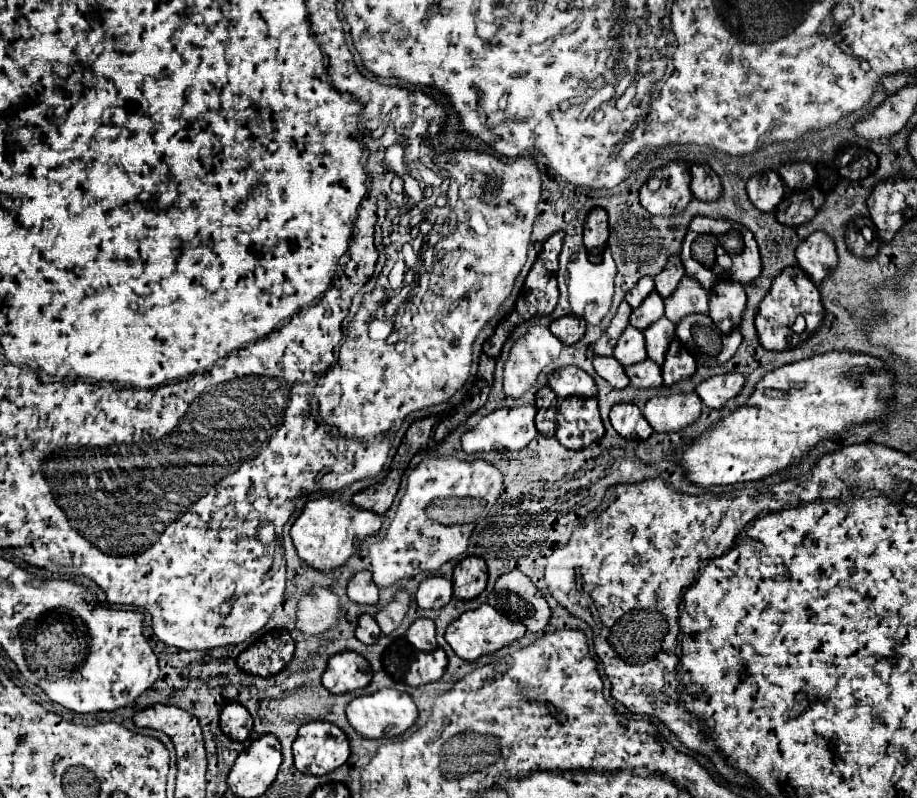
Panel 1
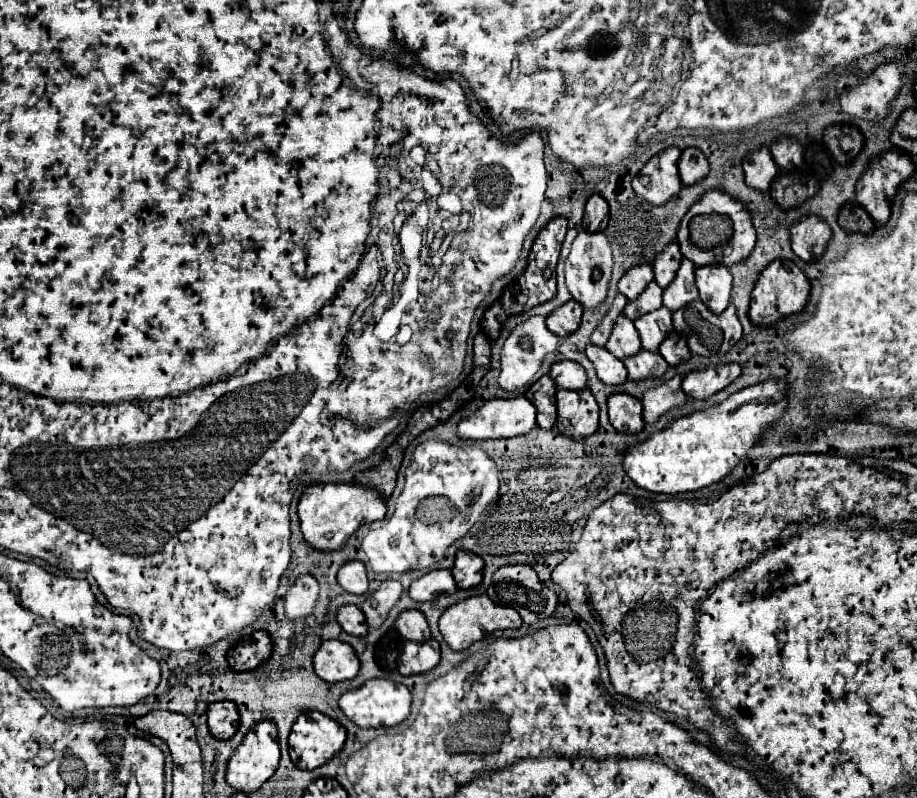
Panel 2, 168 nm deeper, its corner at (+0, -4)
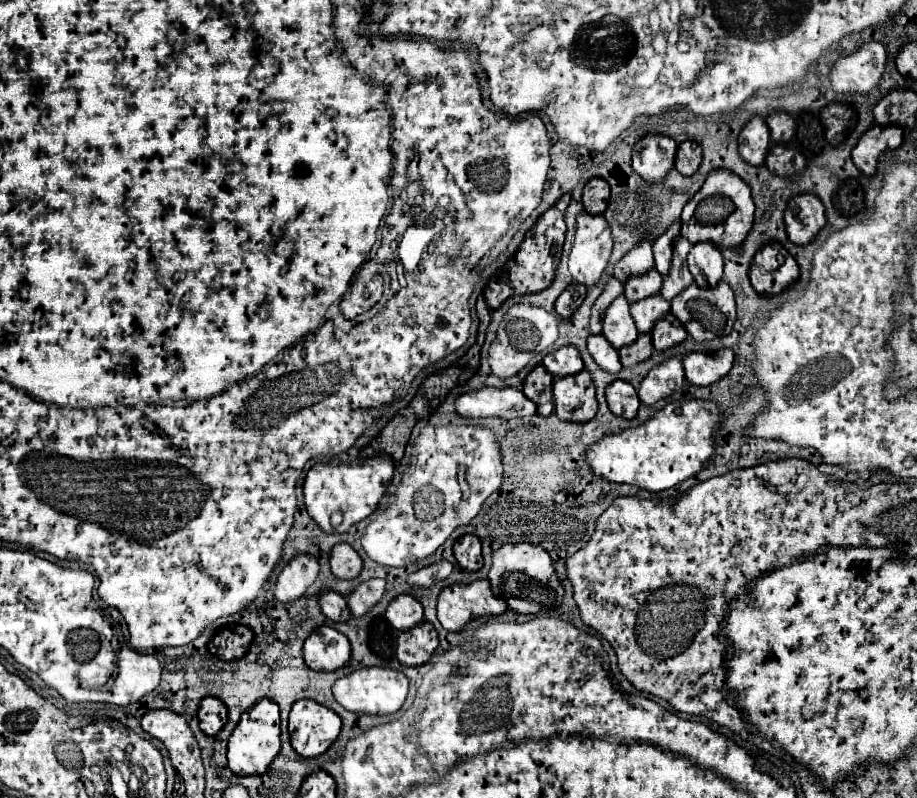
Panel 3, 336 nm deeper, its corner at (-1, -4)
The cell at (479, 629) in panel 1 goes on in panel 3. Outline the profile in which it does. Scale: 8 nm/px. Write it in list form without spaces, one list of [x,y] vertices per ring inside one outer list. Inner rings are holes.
[[[486,579],[474,581],[470,585],[452,585],[438,597],[438,621],[450,633],[460,633],[476,615],[502,615],[504,611],[508,611],[508,605],[492,595],[490,583]]]

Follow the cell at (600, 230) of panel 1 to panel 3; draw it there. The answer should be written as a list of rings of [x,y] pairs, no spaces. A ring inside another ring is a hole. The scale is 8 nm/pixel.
[[[592,179],[592,181],[584,187],[584,195],[582,195],[586,213],[602,215],[604,209],[608,207],[608,197],[610,197],[608,183],[606,183],[604,179]]]

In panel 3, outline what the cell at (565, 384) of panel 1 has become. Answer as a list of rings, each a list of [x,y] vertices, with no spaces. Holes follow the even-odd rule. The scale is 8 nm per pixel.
[[[566,345],[550,355],[544,357],[544,367],[554,375],[554,377],[568,377],[568,375],[576,375],[584,369],[582,357],[578,353],[576,347]]]

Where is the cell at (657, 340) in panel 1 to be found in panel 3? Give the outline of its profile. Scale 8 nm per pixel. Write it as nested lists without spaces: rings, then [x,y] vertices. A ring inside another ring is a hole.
[[[654,295],[654,297],[648,297],[644,301],[632,303],[630,305],[630,313],[632,313],[634,321],[636,321],[638,331],[642,335],[646,335],[646,333],[652,331],[652,325],[656,321],[660,321],[660,317],[670,313],[670,303],[664,301],[660,295]]]

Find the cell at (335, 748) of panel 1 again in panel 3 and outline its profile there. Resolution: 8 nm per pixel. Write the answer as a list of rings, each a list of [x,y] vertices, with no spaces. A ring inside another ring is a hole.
[[[300,699],[290,711],[290,743],[300,757],[318,757],[338,739],[340,717],[310,699]]]

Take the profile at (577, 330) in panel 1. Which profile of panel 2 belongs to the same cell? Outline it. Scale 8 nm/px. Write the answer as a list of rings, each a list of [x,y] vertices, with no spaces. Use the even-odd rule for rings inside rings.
[[[575,299],[563,303],[561,307],[557,307],[549,317],[547,317],[547,327],[559,335],[565,337],[569,333],[573,333],[579,327],[581,321],[581,313],[583,313],[583,305],[579,305]]]

